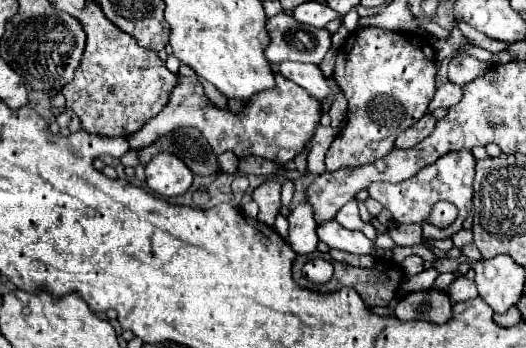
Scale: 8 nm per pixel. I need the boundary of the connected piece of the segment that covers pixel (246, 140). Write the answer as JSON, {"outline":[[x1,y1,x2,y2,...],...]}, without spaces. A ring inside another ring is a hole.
{"outline":[[274,69,274,79,276,79,276,87,252,95,244,103,240,113,232,113,230,109,218,109,216,105,212,105,212,101,204,95,202,83,198,79,178,75,178,83,170,91,168,105,154,119,150,119,138,131,138,135,128,137,130,149,142,149,150,145,154,139,158,139,160,135,170,133,178,127,196,127,210,143,216,155,232,151,236,157,254,155,254,157,274,161,278,165,286,165,312,139,316,123,320,121,320,101,310,99,310,95,302,91,302,87,282,77,278,69]]}

